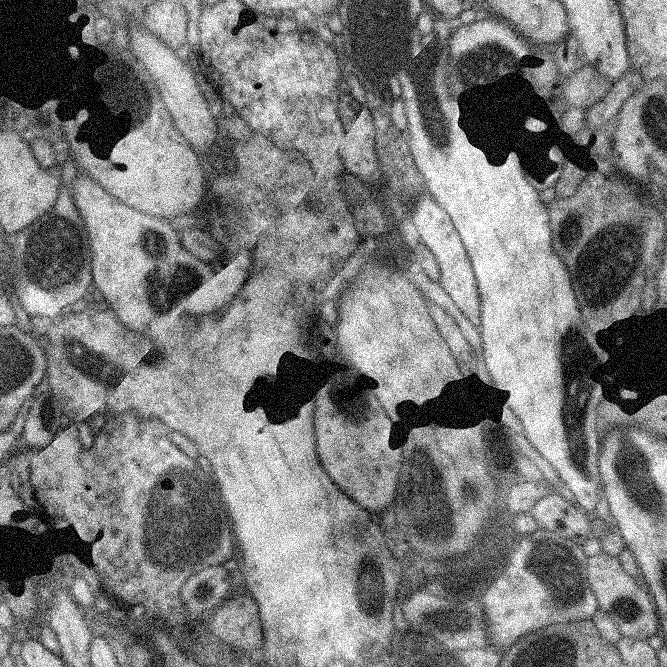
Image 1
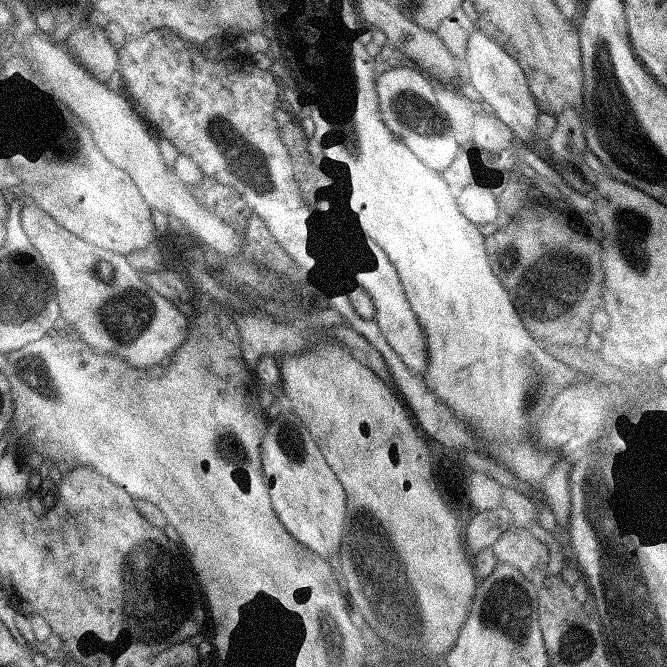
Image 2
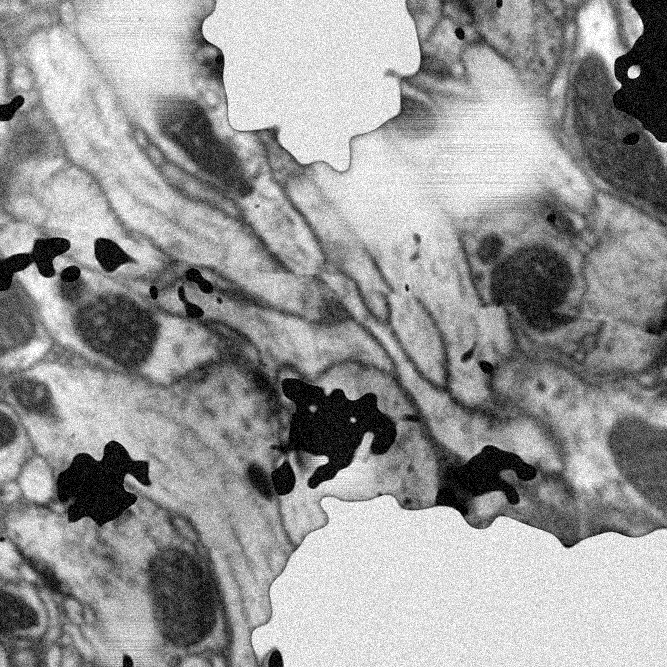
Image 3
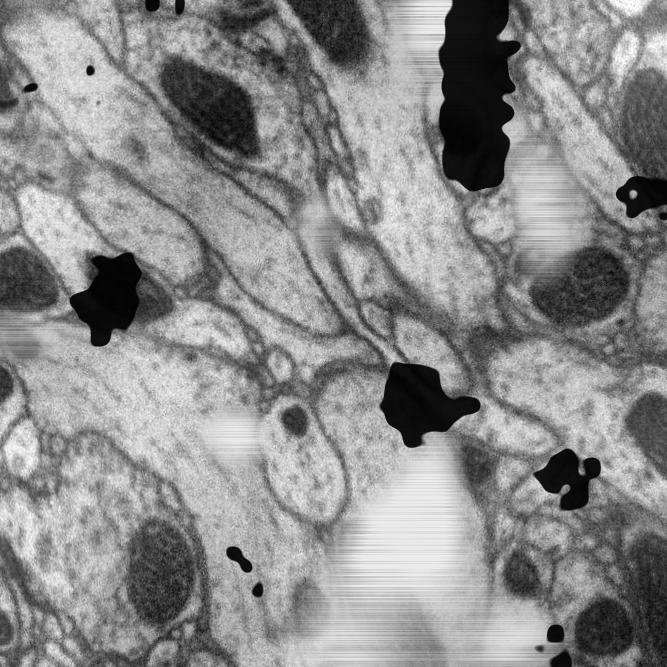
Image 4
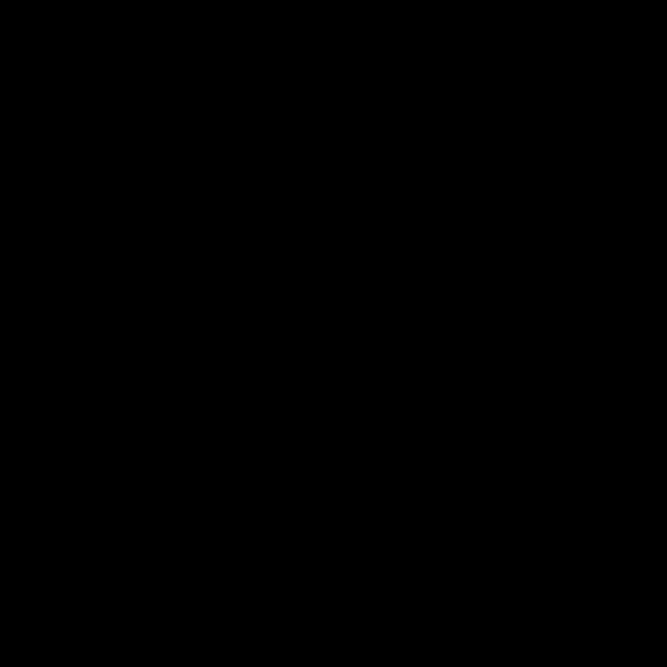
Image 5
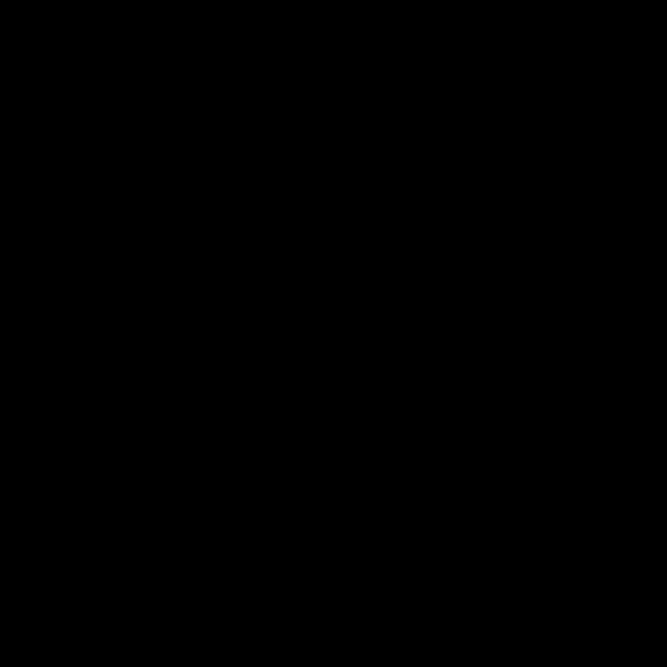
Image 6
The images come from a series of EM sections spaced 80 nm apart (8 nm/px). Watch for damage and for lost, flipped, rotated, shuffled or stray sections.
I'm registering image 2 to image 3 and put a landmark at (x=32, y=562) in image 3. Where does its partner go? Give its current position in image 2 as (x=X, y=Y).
(x=1, y=577)

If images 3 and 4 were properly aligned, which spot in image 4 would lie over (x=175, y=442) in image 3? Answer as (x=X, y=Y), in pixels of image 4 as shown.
(x=161, y=406)

